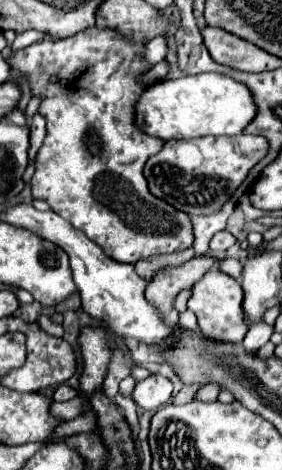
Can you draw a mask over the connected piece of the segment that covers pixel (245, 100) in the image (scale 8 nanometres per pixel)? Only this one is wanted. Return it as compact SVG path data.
M194 74L176 80L160 80L152 84L136 104L136 124L150 136L162 140L196 138L196 136L234 136L256 116L252 92L242 82L226 74Z

